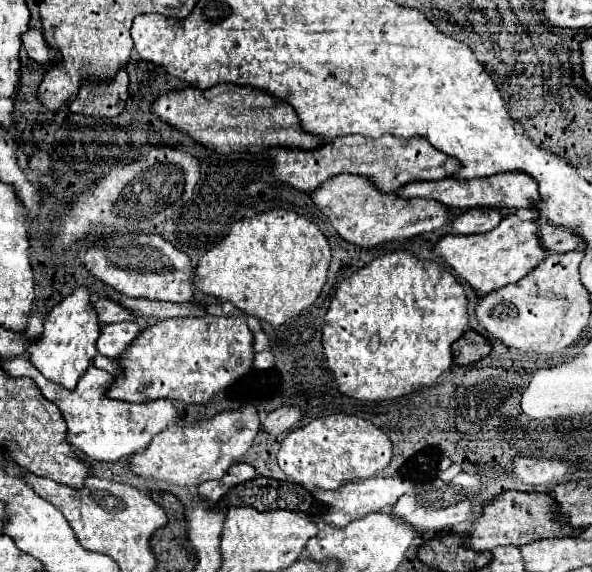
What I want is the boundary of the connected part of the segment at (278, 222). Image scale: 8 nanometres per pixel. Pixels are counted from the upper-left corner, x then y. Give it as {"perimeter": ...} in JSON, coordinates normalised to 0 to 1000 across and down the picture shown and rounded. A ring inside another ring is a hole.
{"perimeter":[[[465,364],[397,388],[380,420],[336,455],[326,497],[336,510],[390,528],[400,542],[471,573],[539,521],[556,455],[556,423],[535,392],[498,371]]]}

